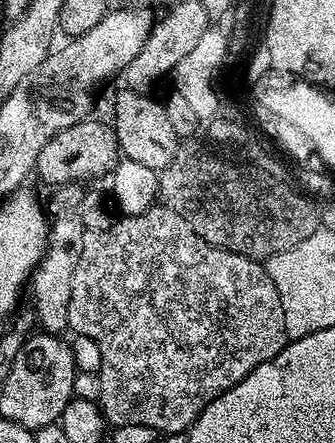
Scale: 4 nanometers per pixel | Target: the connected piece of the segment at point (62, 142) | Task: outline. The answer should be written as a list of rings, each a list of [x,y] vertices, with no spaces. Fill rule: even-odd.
[[[86,119],[66,129],[56,130],[49,142],[39,148],[35,166],[36,176],[41,176],[49,187],[86,183],[96,177],[108,178],[119,160],[117,136],[112,124]]]

